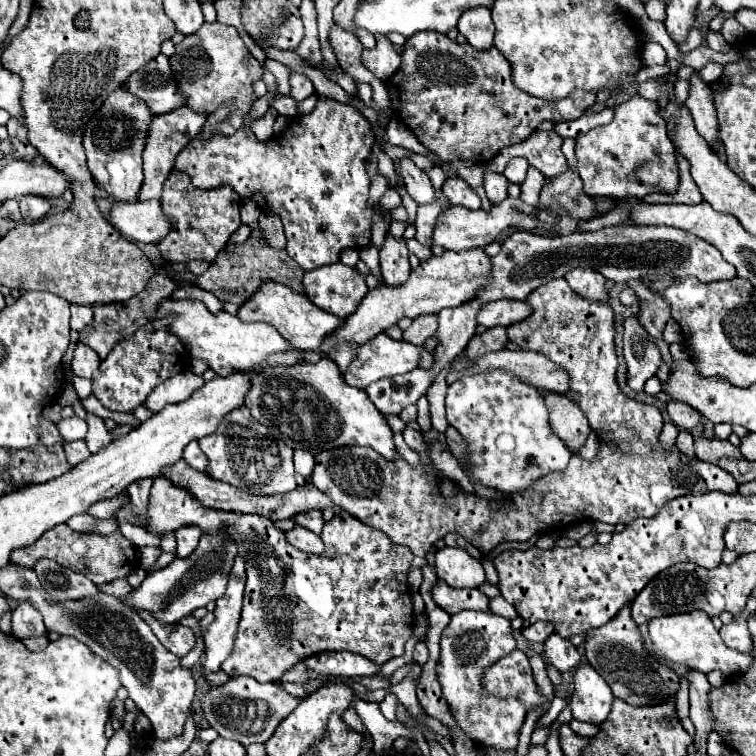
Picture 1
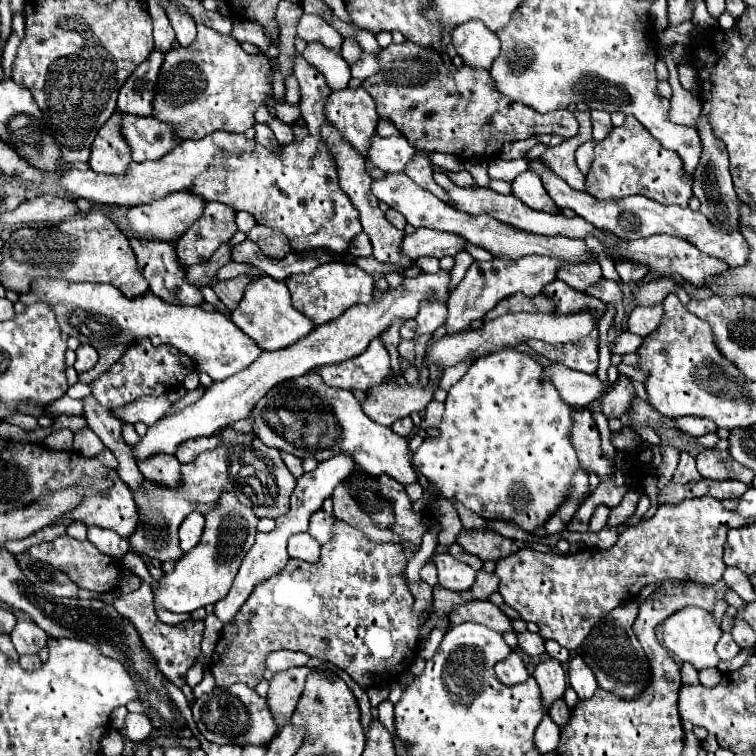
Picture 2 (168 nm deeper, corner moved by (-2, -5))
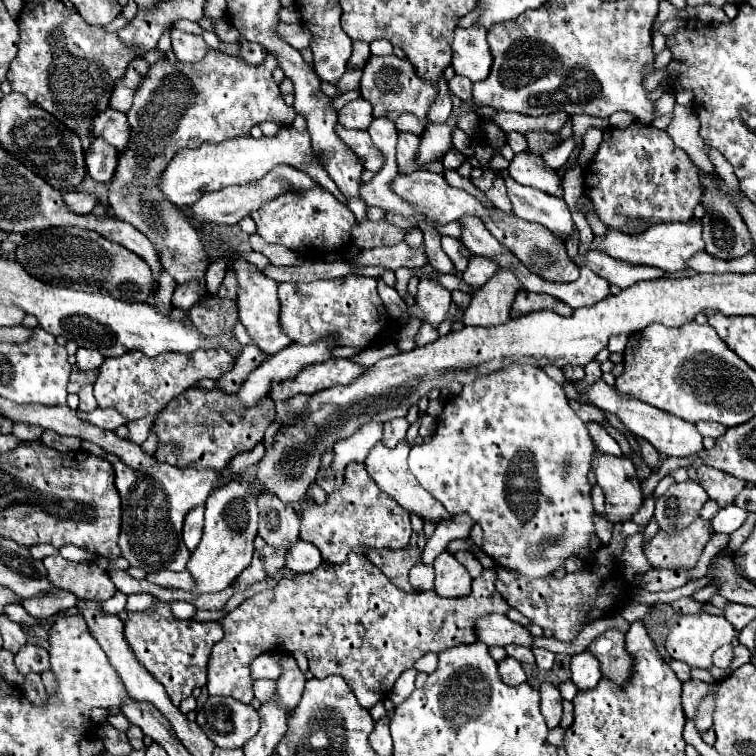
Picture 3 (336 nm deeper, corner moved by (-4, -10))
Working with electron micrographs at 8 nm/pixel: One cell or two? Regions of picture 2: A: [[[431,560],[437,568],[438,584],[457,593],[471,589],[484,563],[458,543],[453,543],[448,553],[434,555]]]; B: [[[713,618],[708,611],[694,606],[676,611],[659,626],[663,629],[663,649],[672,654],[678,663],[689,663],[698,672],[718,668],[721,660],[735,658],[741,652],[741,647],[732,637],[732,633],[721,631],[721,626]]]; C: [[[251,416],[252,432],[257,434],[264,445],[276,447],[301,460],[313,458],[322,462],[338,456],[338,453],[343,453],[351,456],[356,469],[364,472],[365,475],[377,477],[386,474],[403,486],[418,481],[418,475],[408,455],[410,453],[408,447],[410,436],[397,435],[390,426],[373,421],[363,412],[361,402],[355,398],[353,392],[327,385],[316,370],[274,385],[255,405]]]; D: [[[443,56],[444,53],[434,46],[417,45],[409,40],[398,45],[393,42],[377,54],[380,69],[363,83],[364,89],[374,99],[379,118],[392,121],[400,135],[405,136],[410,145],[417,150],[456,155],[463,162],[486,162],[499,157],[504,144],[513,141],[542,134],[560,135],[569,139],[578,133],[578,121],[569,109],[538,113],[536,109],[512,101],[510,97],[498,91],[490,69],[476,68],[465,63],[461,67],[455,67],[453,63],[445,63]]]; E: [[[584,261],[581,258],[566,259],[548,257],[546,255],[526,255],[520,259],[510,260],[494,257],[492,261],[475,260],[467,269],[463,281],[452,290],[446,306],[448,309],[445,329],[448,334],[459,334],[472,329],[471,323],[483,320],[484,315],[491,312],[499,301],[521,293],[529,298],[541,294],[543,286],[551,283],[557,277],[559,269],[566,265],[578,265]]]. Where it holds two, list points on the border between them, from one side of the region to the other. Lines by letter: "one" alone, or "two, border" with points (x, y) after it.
A: two, border (448, 552), (462, 562), (469, 564), (476, 571)
B: two, border (723, 632), (715, 646), (716, 653), (721, 659)
C: one
D: one
E: one

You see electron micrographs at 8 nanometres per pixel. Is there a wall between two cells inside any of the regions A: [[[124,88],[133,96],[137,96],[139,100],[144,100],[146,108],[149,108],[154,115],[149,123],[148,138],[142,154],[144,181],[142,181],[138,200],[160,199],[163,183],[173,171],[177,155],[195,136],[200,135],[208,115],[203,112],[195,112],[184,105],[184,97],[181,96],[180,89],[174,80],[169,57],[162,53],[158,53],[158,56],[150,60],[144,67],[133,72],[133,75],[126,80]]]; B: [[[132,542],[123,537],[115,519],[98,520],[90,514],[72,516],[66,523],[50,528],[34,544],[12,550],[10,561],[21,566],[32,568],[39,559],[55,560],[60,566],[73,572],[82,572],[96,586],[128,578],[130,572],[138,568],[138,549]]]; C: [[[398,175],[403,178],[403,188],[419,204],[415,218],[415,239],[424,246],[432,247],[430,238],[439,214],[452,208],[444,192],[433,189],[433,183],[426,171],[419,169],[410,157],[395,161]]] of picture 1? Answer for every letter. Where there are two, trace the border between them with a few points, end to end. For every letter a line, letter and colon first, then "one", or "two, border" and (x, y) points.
A: two, border (184, 105), (175, 107), (165, 113), (154, 115)
B: two, border (65, 523), (73, 529), (82, 532), (108, 534), (118, 529)
C: two, border (419, 205), (438, 201), (443, 213)

